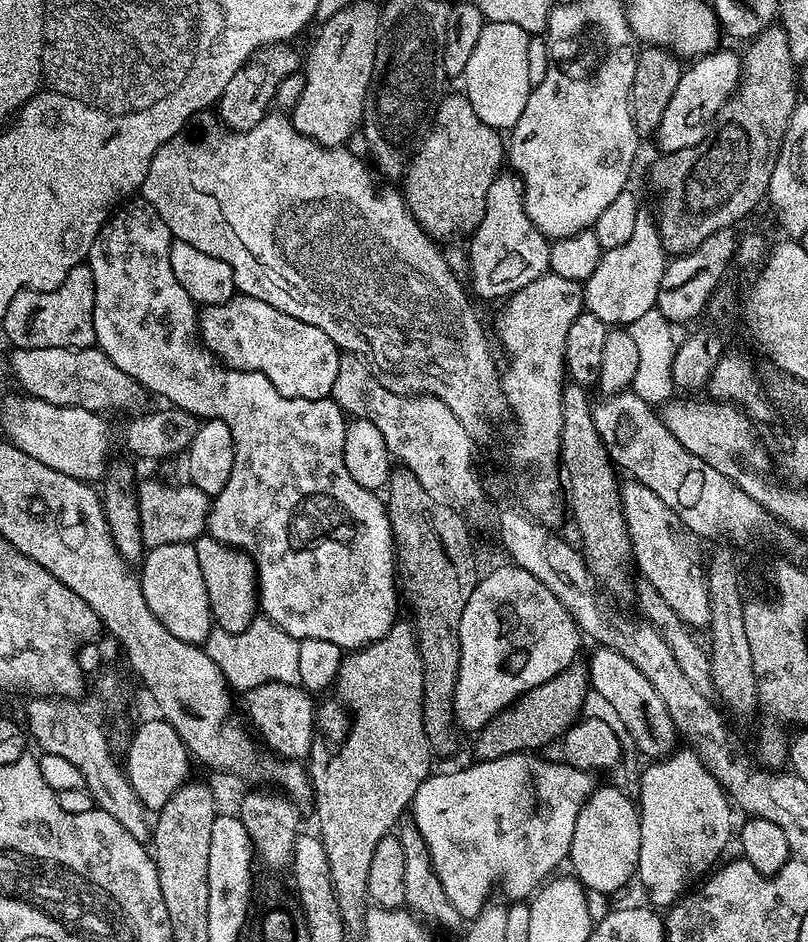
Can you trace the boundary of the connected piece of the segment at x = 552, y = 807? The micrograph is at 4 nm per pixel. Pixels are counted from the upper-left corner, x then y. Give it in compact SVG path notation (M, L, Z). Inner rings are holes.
M512 752L502 758L472 762L469 768L464 768L461 772L438 773L439 771L437 771L435 774L427 776L422 782L422 786L418 786L418 794L414 794L410 805L411 823L416 825L416 829L420 831L422 838L426 842L432 865L436 871L436 877L442 882L442 890L446 890L446 898L450 898L450 906L454 906L454 910L458 910L458 914L464 917L465 921L471 922L484 909L485 904L493 899L492 891L495 888L501 888L509 896L509 901L527 901L555 873L552 871L560 863L563 862L564 864L569 859L575 822L578 820L578 814L582 810L583 804L587 802L588 796L591 795L594 789L593 773L583 768L575 768L573 764L561 762L559 759L557 759L558 761L535 760L532 756L535 755L528 752Z

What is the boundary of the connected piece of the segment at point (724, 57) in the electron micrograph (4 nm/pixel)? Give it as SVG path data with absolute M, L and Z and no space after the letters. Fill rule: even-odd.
M717 50L708 56L698 56L691 61L692 64L683 69L678 78L678 87L666 106L666 114L662 114L662 122L656 127L654 141L667 154L686 150L698 146L708 135L716 115L722 106L740 87L740 70L742 60L739 55L732 52Z

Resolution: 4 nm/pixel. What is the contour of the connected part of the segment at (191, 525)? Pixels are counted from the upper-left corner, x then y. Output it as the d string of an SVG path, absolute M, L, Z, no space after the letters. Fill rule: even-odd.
M141 479L138 484L137 506L140 511L141 542L145 549L174 542L191 544L205 535L210 498L190 482L167 488L156 480Z

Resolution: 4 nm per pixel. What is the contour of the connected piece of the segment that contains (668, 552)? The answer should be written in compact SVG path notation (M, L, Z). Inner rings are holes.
M628 483L619 485L620 500L632 543L631 559L635 567L640 567L641 574L648 579L645 580L647 587L658 590L658 594L666 598L666 606L673 608L680 620L693 629L707 629L710 598L705 565L696 561L696 552L688 545L689 537L674 523L672 513L660 501L658 494L646 490L646 486L641 484Z

